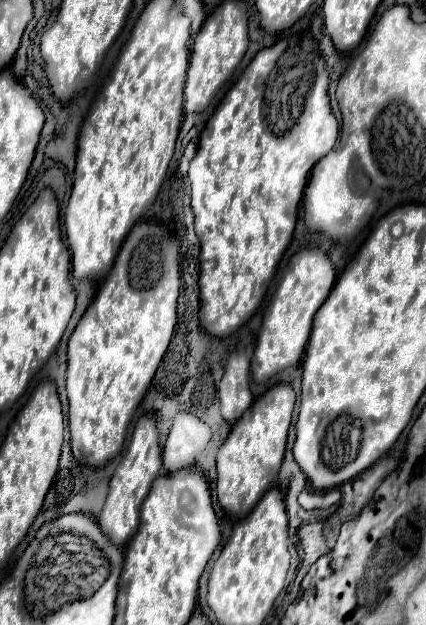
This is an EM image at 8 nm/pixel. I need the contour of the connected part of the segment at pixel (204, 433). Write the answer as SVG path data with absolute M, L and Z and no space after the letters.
M178 413L162 451L164 469L174 473L184 467L192 467L196 455L204 451L210 437L212 429L208 423L192 413Z

